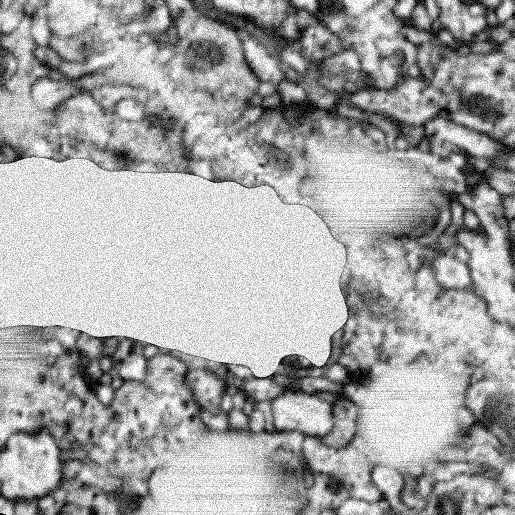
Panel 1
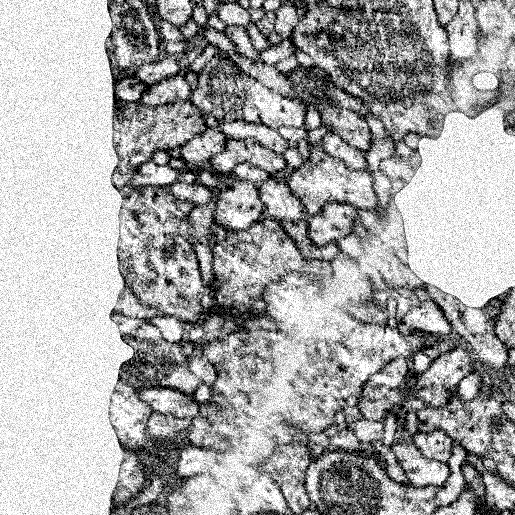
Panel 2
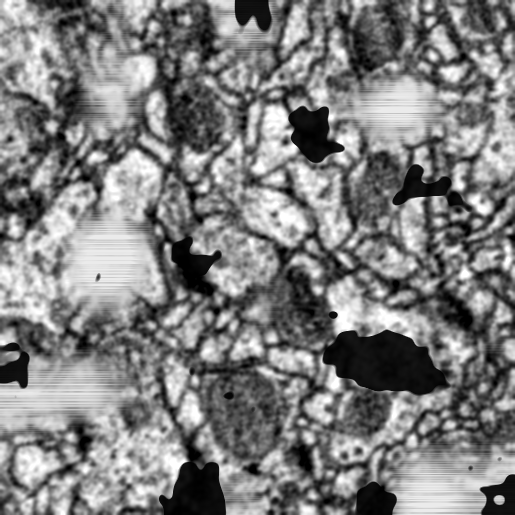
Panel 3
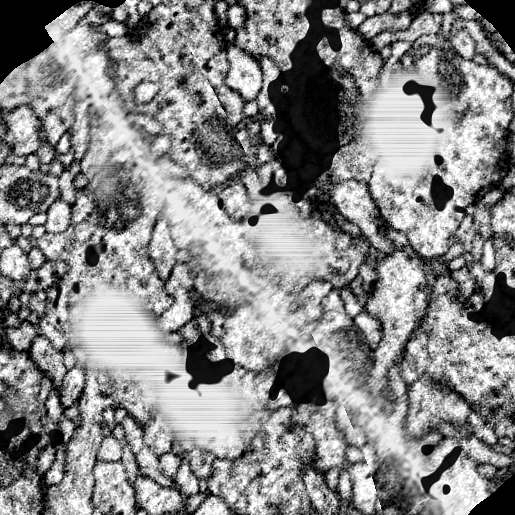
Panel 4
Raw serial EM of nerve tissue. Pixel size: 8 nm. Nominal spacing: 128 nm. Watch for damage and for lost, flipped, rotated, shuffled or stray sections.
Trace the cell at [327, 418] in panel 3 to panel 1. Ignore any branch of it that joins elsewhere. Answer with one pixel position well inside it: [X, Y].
[295, 155]

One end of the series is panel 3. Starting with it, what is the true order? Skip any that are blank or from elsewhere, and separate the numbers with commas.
3, 4, 2, 1

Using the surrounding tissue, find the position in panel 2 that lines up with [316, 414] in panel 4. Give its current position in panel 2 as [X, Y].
[176, 308]

